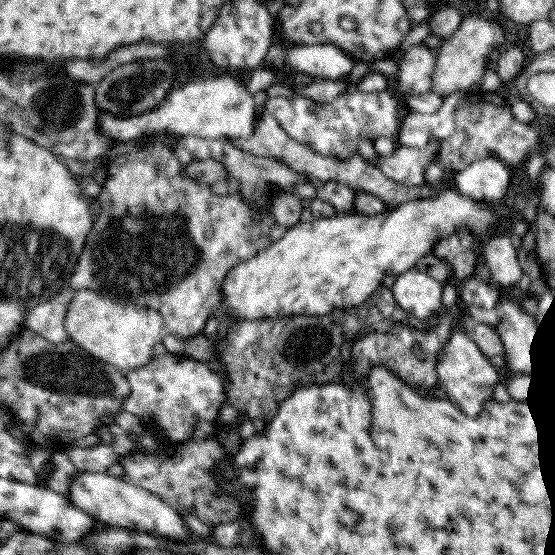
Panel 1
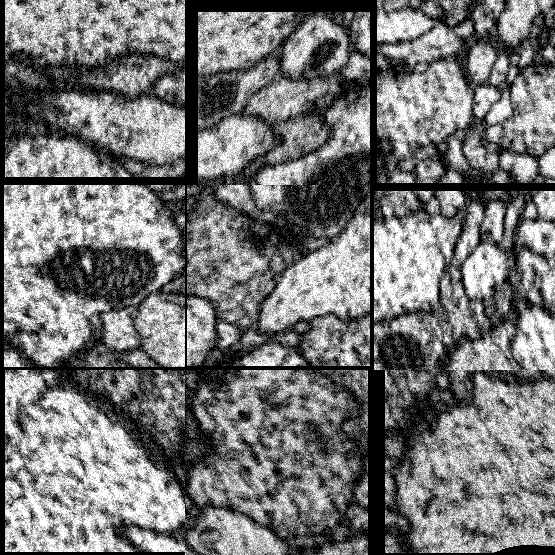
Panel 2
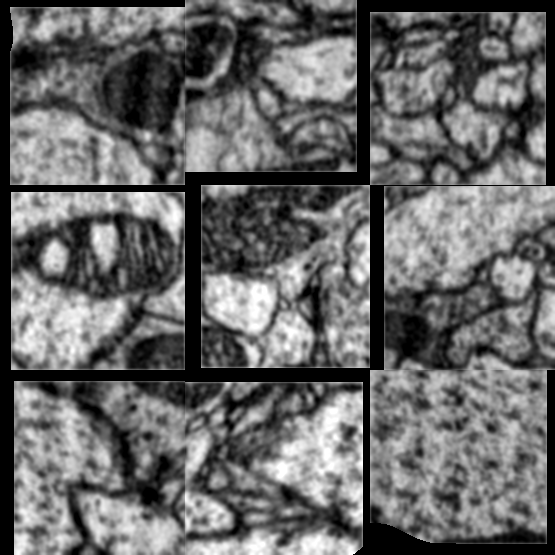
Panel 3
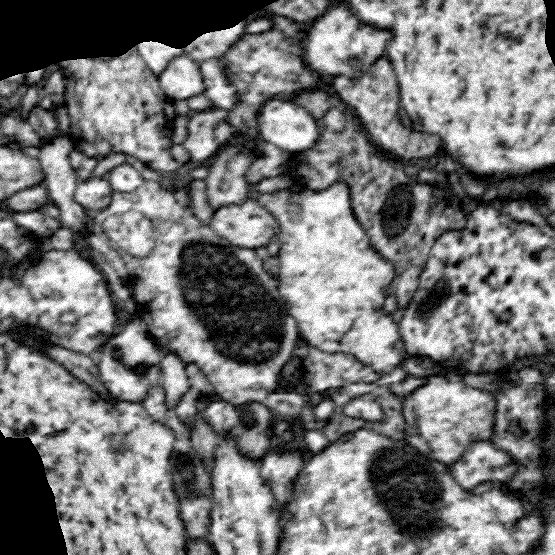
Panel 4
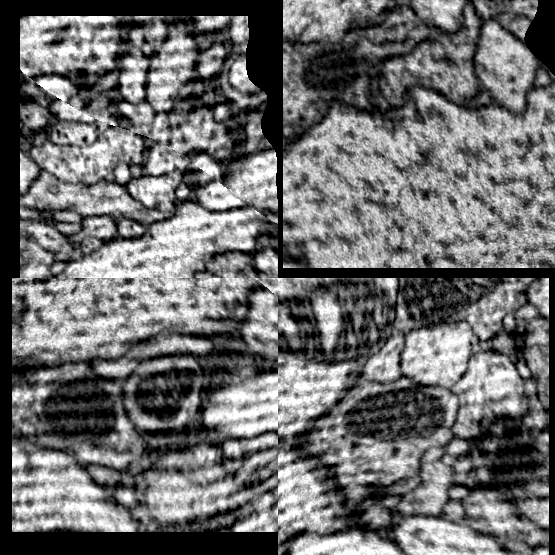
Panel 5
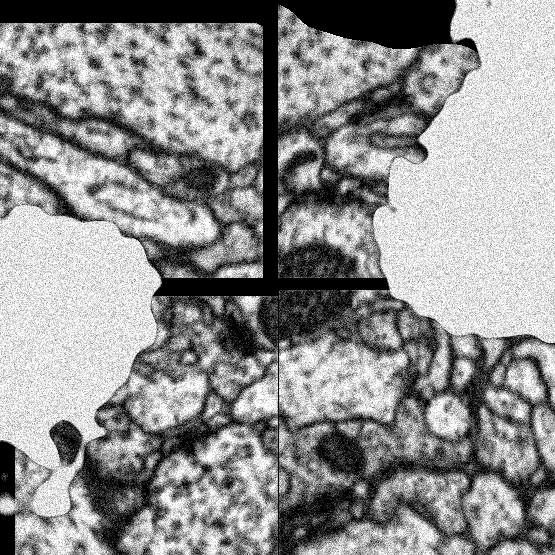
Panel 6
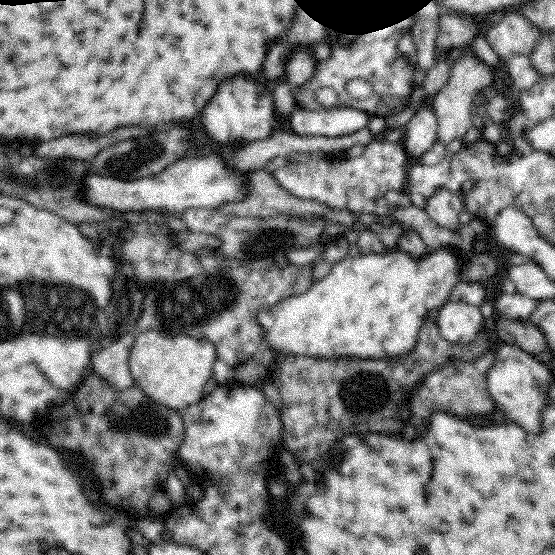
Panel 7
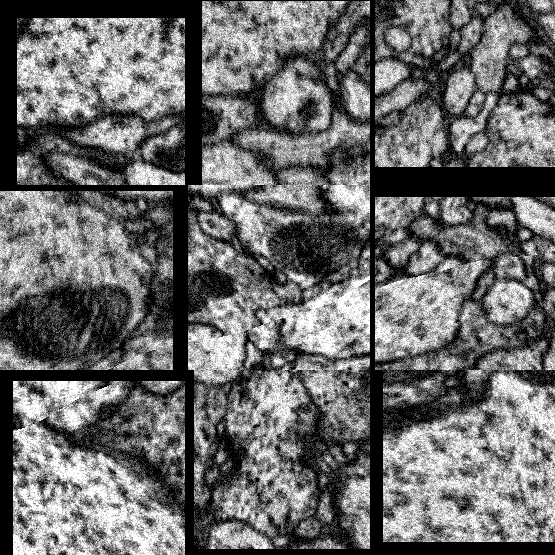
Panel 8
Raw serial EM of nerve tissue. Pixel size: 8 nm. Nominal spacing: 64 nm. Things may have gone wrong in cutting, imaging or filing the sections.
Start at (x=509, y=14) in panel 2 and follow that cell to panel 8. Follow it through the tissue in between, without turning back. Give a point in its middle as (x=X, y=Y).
(x=489, y=61)

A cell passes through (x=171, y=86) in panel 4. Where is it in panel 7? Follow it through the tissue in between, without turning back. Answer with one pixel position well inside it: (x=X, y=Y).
(x=531, y=281)

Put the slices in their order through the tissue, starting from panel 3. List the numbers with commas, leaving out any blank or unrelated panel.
3, 5, 1, 7, 8, 2, 6, 4

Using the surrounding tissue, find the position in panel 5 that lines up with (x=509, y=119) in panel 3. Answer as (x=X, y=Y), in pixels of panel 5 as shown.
(x=176, y=180)

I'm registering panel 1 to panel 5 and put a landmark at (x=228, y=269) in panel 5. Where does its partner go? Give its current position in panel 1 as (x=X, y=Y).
(x=458, y=260)

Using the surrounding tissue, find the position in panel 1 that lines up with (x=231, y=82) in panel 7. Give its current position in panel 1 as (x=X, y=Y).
(x=236, y=10)

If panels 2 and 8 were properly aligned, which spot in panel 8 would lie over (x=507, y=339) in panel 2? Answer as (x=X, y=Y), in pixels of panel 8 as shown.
(x=541, y=357)

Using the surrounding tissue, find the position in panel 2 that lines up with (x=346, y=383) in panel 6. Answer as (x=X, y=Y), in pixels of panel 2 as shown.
(x=388, y=271)

